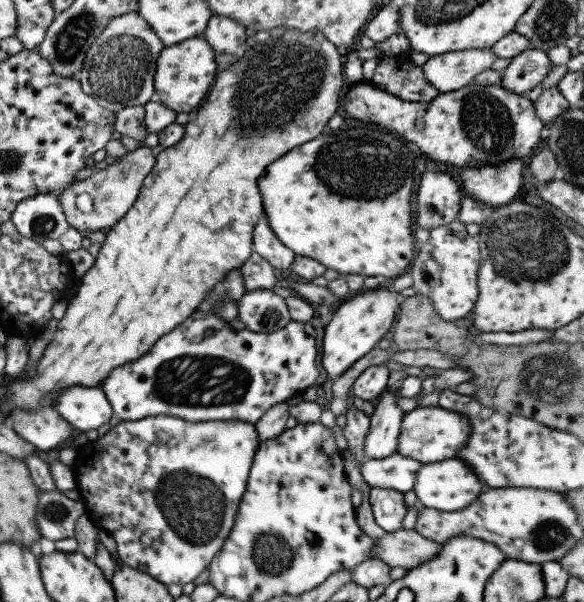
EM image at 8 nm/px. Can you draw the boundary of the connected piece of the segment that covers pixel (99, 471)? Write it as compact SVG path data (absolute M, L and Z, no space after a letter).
M150 416L138 421L121 421L116 427L110 430L101 438L89 442L86 456L80 455L75 463L77 474L77 490L85 503L86 514L96 525L97 529L104 529L117 543L118 559L122 564L133 569L149 573L161 583L177 583L185 585L191 583L201 575L213 561L213 558L221 551L226 537L231 533L235 523L235 516L239 504L245 494L251 466L253 465L256 451L260 444L260 437L257 435L255 425L245 421L203 421L203 423L191 423L173 416Z

